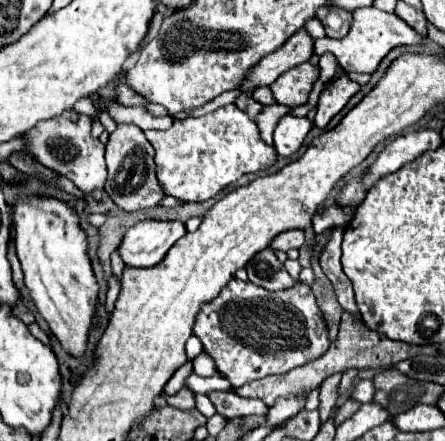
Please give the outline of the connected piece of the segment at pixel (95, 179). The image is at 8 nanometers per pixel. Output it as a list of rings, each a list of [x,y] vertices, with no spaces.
[[[65,110],[57,118],[39,122],[23,136],[27,152],[37,158],[37,162],[61,176],[67,176],[85,194],[91,194],[95,188],[103,190],[107,178],[105,146],[99,142],[99,138],[91,136],[91,122],[93,120],[89,116],[77,114],[75,110]]]

